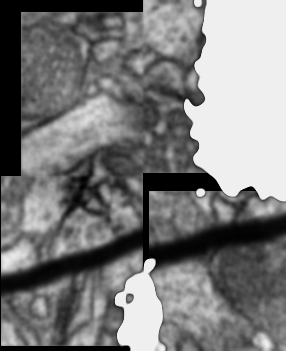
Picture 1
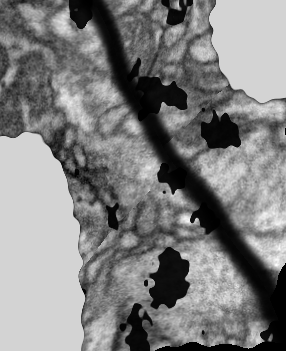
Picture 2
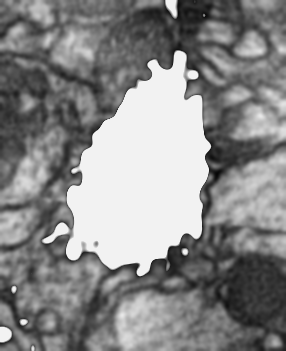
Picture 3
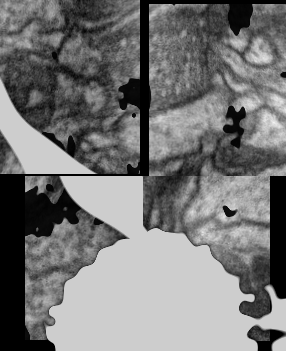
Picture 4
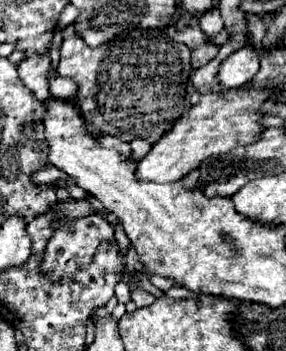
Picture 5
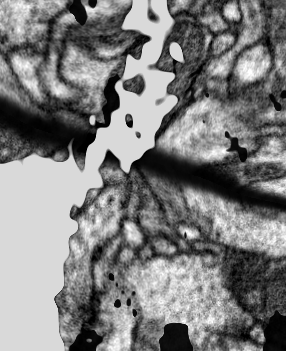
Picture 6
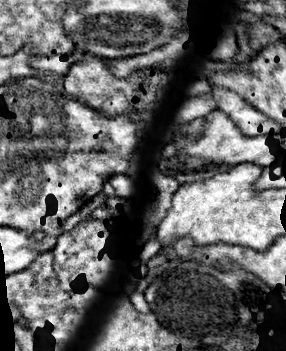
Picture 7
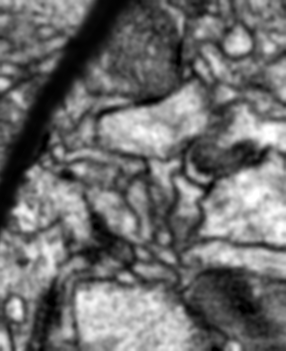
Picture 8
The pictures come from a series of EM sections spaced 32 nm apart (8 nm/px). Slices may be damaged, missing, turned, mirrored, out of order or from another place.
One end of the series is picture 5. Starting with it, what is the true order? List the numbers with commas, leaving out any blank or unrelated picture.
5, 6, 2, 1, 8, 3, 4, 7

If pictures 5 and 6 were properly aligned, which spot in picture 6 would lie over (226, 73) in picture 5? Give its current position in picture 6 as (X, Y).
(237, 68)

